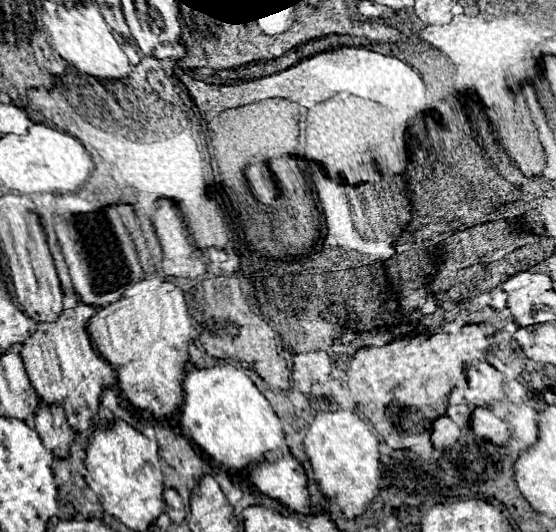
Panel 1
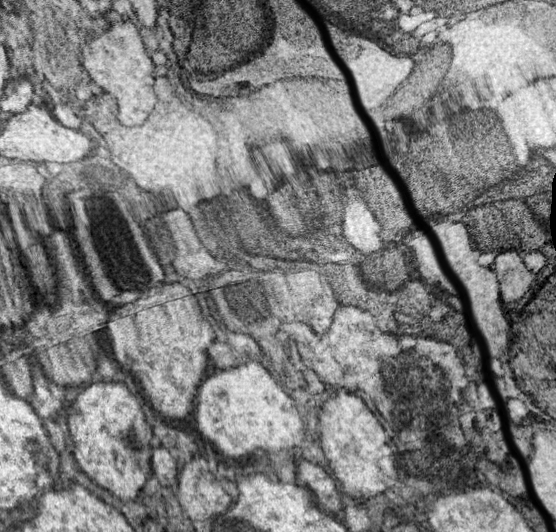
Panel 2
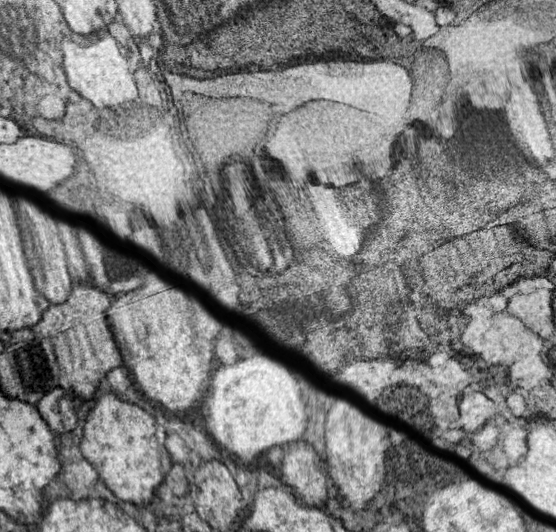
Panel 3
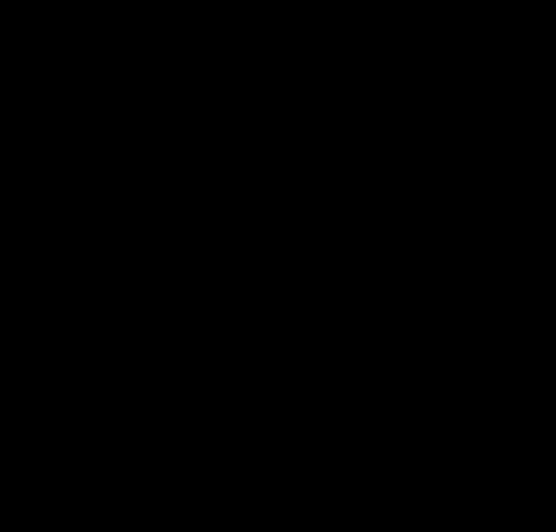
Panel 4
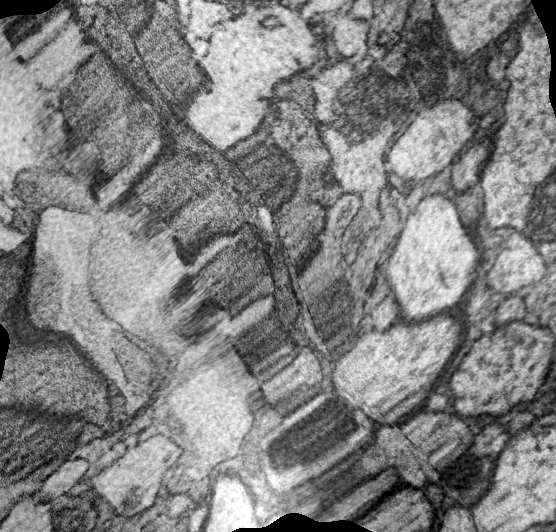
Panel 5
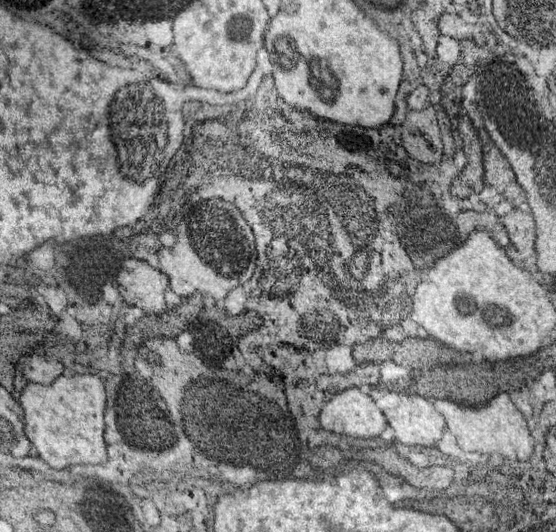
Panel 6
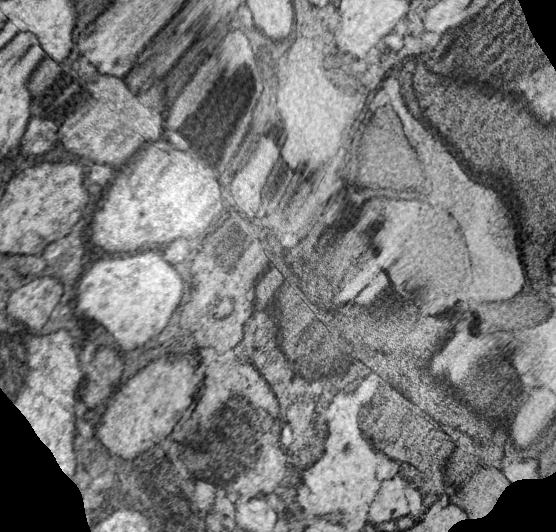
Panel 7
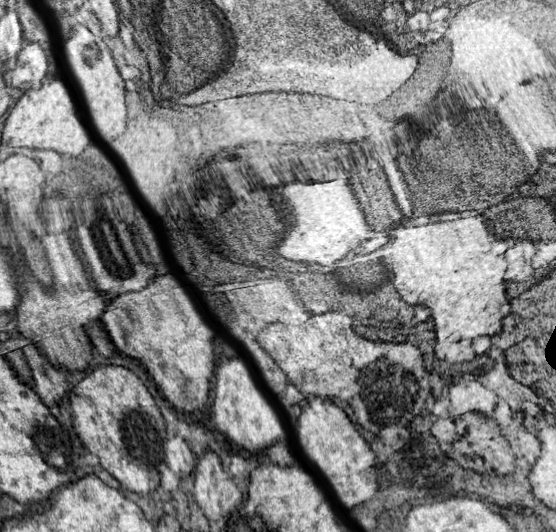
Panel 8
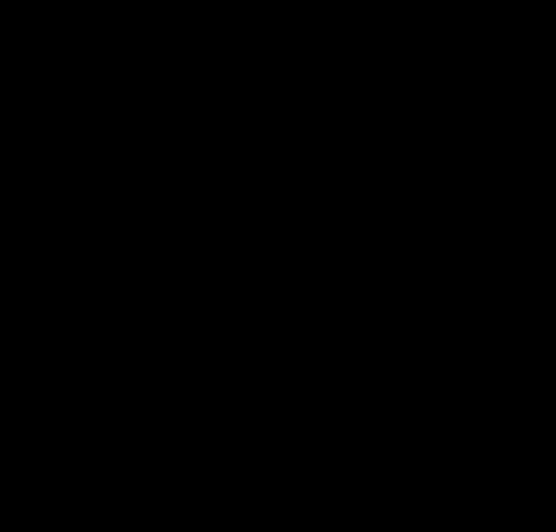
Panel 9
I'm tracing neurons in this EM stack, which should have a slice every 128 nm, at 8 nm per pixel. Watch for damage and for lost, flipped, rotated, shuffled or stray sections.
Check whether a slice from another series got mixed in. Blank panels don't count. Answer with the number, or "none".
6

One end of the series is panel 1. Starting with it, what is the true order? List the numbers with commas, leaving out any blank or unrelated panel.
1, 3, 7, 5, 2, 8

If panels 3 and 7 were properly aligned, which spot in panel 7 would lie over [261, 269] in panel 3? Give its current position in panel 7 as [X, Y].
[300, 253]

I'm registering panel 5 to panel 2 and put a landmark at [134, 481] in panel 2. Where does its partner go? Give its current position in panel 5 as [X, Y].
[529, 339]

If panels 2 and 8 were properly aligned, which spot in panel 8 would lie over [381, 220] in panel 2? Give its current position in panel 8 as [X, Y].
[353, 229]

